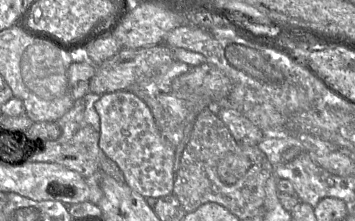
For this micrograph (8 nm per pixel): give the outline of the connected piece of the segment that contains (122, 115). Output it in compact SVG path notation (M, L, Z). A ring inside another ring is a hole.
M118 90L102 94L95 103L95 109L100 118L99 147L107 157L116 162L126 183L145 198L159 198L172 193L175 147L161 135L147 104L129 90Z

